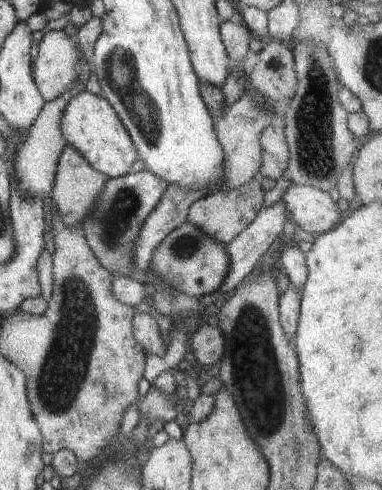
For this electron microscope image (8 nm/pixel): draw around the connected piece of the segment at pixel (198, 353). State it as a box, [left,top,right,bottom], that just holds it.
[189,325,223,366]

